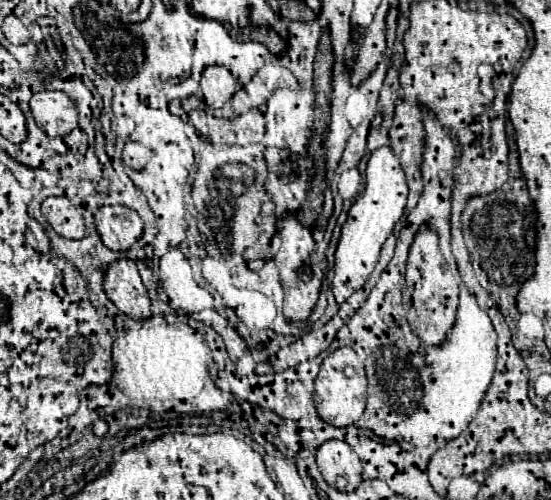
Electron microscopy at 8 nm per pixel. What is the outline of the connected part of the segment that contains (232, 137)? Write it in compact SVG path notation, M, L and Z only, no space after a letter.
M253 108L237 118L217 118L205 110L191 110L189 122L197 134L213 144L253 144L261 142L265 134L263 112Z

